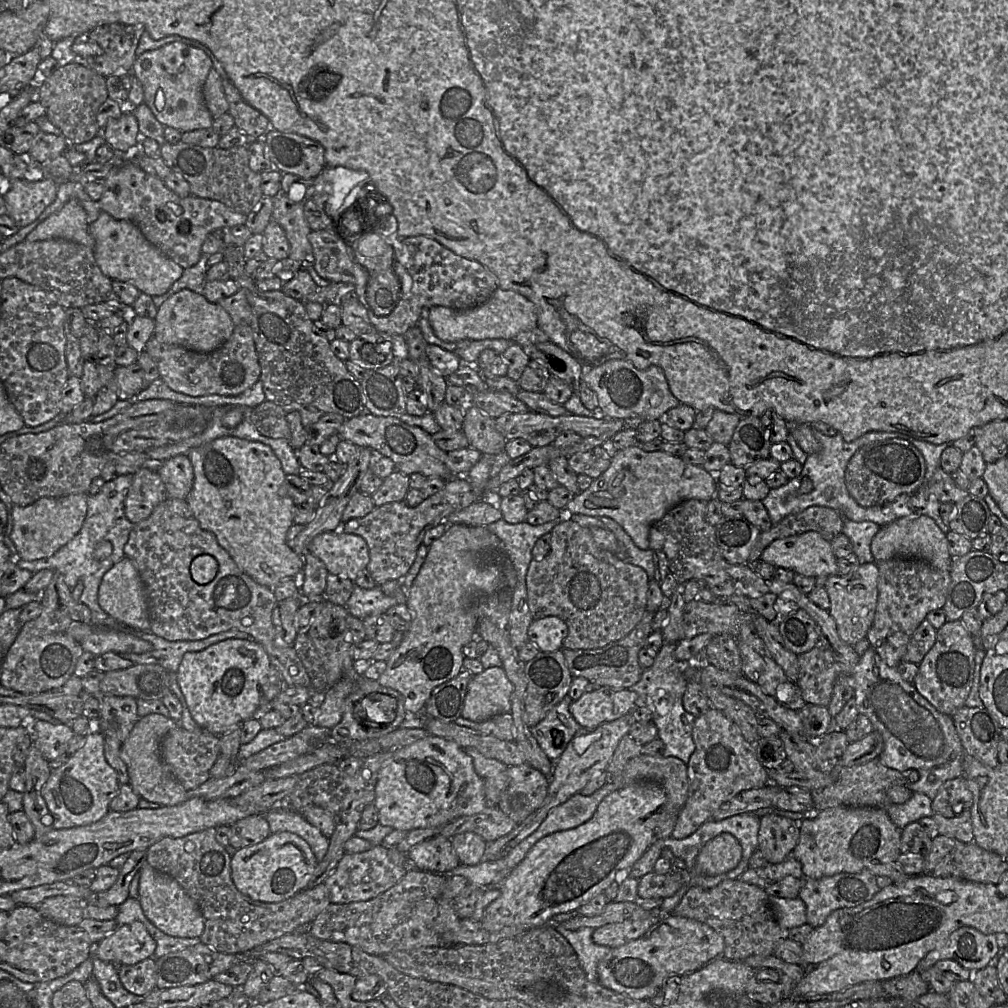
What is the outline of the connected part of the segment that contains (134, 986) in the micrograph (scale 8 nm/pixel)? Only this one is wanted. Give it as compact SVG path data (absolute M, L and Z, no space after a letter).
M150 957L133 965L121 965L118 967L118 975L126 990L145 996L156 988L156 959Z

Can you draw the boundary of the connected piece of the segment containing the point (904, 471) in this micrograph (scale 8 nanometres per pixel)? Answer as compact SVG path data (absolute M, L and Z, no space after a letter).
M892 438L858 449L849 460L845 483L850 496L862 507L893 502L901 494L912 494L922 485L926 462L922 453L908 440Z

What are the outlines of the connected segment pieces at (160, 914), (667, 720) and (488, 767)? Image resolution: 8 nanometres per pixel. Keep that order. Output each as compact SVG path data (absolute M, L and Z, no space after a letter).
M147 861L140 869L139 897L146 917L161 931L174 937L200 937L205 919L197 903L171 876L154 869Z
M664 643L659 650L653 665L644 669L640 680L630 687L639 694L636 707L646 707L652 712L652 722L658 730L665 748L662 756L676 757L688 763L695 750L692 736L695 716L684 709L682 698L686 690L688 679L684 675L684 665L675 658L677 643Z
M464 749L472 758L475 772L484 782L487 807L496 807L508 785L508 767L494 759L486 758L475 749Z

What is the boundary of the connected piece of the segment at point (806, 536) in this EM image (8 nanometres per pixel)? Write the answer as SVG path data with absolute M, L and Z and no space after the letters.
M815 531L776 539L763 551L760 561L805 576L838 575L830 541Z

